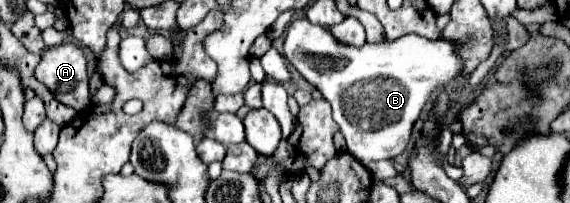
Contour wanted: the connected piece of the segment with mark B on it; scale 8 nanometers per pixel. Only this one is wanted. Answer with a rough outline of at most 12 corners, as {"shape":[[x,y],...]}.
{"shape":[[306,17],[284,55],[362,165],[398,157],[464,71],[452,41],[346,49]]}

